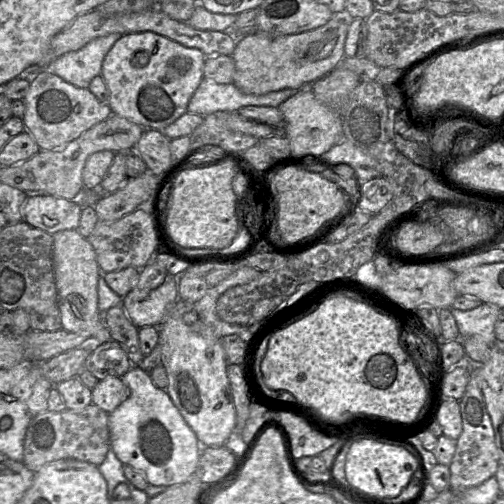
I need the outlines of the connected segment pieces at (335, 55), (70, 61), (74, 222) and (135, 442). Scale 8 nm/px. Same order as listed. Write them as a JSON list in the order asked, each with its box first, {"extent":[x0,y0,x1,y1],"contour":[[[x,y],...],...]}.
[{"extent":[232,15,350,95],"contour":[[[334,15],[325,25],[298,34],[269,36],[250,33],[237,38],[232,54],[235,63],[234,84],[246,94],[263,95],[286,88],[301,88],[333,71],[345,57],[345,40],[350,19]]]},{"extent":[45,34,121,88],"contour":[[[110,34],[95,38],[81,49],[56,58],[45,70],[74,86],[88,88],[93,78],[101,75],[105,56],[121,36]]]},{"extent":[23,195,83,235],"contour":[[[53,195],[27,197],[23,206],[23,220],[51,235],[78,229],[83,207],[78,201]]]},{"extent":[109,366,202,487],"contour":[[[133,366],[123,377],[130,396],[109,414],[110,448],[124,464],[141,471],[151,485],[170,487],[187,482],[195,473],[202,450],[195,432],[173,403],[166,389],[158,388],[150,373]]]}]

